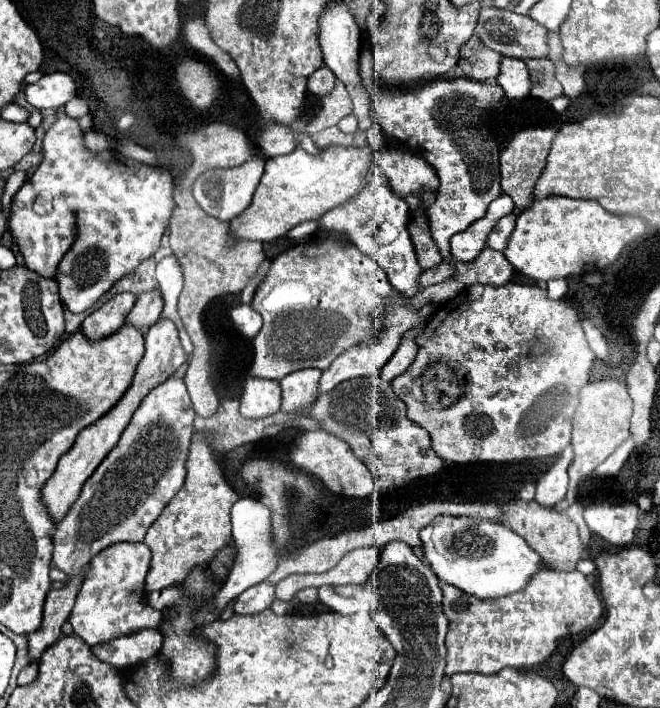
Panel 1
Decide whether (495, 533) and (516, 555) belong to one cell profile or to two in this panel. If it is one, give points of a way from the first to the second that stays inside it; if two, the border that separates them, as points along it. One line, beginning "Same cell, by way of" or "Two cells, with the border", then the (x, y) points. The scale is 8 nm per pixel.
Same cell, by way of (507, 543)

